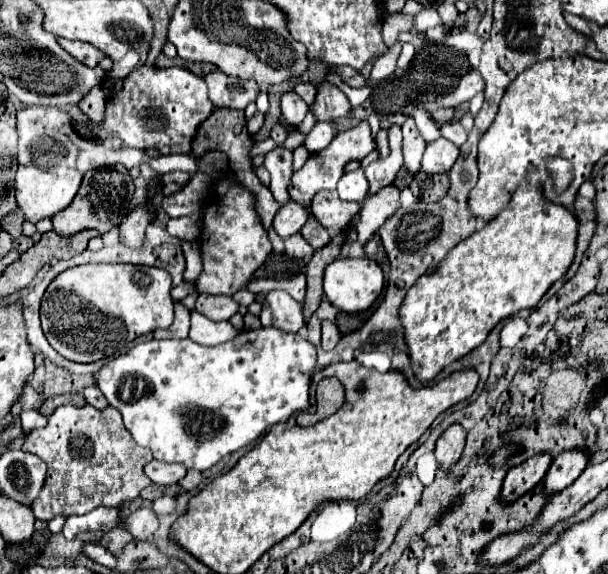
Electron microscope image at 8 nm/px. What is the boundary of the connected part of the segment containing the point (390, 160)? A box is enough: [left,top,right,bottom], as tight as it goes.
[364,125,402,195]

